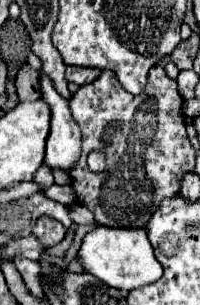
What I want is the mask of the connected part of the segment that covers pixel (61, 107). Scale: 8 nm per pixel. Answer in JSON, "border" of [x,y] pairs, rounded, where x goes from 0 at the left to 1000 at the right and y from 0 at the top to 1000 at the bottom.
{"border":[[[220,236],[200,243],[200,302],[210,328],[260,361],[220,531],[250,551],[350,557],[400,511],[400,479],[410,479],[400,420],[360,380],[350,334],[280,295],[270,269]]]}

